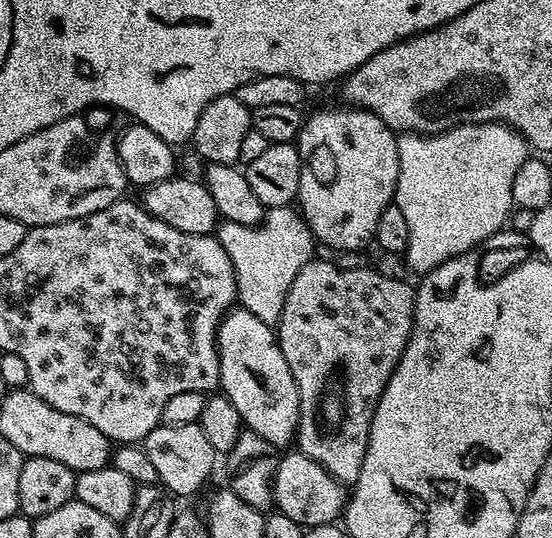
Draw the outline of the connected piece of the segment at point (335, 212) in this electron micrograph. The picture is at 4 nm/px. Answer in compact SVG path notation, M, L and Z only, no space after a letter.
M352 106L344 107L345 108L325 108L322 112L315 113L310 120L308 117L308 119L302 123L301 133L297 135L295 141L297 151L300 152L303 161L296 203L299 205L299 211L306 223L309 224L309 228L313 232L313 237L317 242L320 242L322 245L325 243L327 247L334 248L337 252L357 252L368 240L370 243L370 241L376 237L379 218L383 214L385 207L394 203L397 195L397 179L399 178L399 150L397 149L398 133L394 132L392 128L388 128L378 116L371 114L367 110Z

